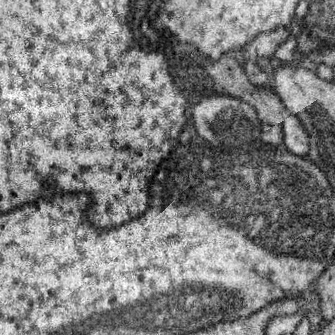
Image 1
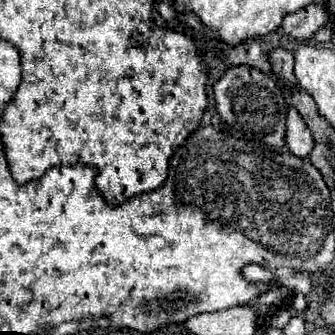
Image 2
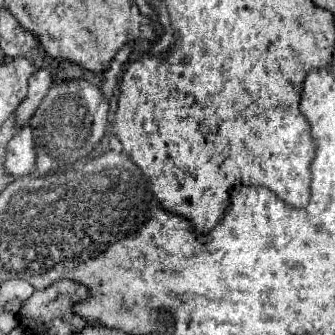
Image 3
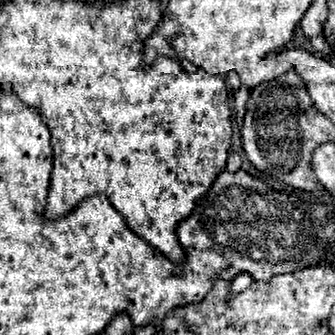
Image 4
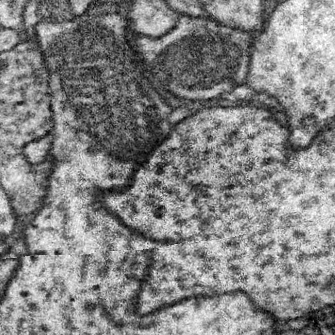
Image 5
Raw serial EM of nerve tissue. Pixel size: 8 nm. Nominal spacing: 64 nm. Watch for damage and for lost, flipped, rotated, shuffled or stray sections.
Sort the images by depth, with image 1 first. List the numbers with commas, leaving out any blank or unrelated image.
1, 2, 3, 5, 4

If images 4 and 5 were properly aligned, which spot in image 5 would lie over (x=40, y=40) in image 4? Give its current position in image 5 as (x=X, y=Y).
(x=302, y=253)

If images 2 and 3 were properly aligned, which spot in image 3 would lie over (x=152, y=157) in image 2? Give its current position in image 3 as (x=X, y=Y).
(x=167, y=178)

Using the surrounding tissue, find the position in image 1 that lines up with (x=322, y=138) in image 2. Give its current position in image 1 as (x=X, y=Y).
(x=320, y=138)

